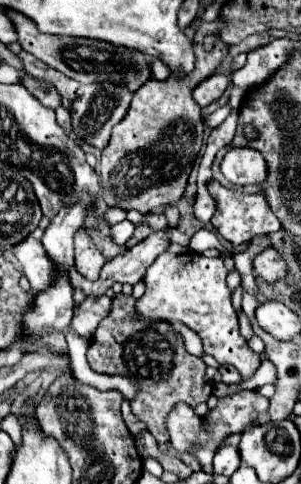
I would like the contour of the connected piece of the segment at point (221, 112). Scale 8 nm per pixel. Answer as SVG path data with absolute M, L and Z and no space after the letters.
M226 103L224 107L220 107L218 111L214 111L208 119L206 119L206 125L210 125L210 127L216 127L216 125L220 125L226 117L228 117L228 113L230 113L230 105Z

